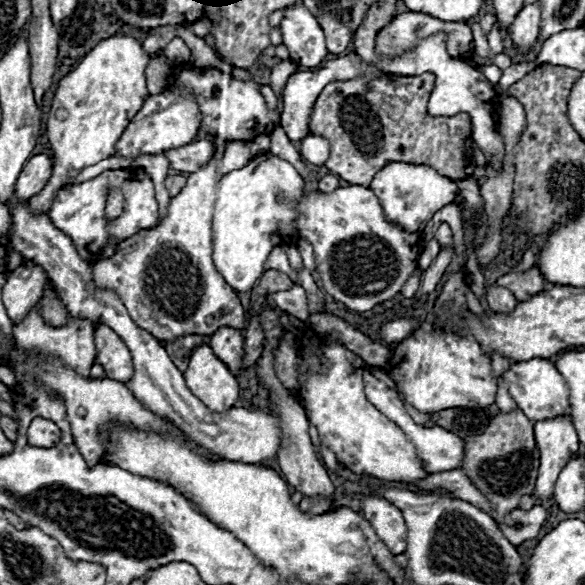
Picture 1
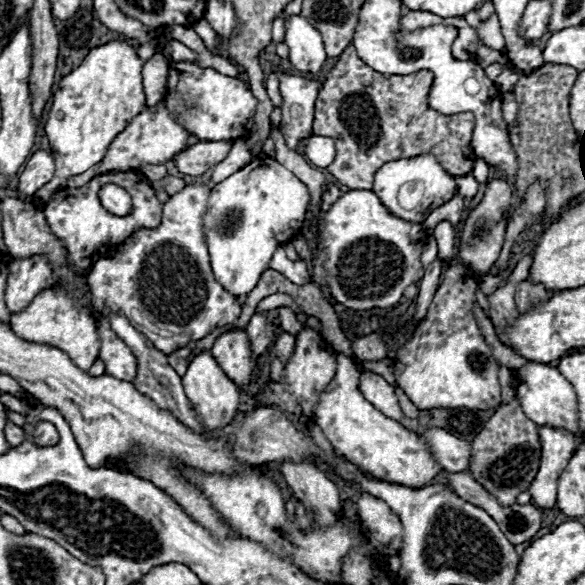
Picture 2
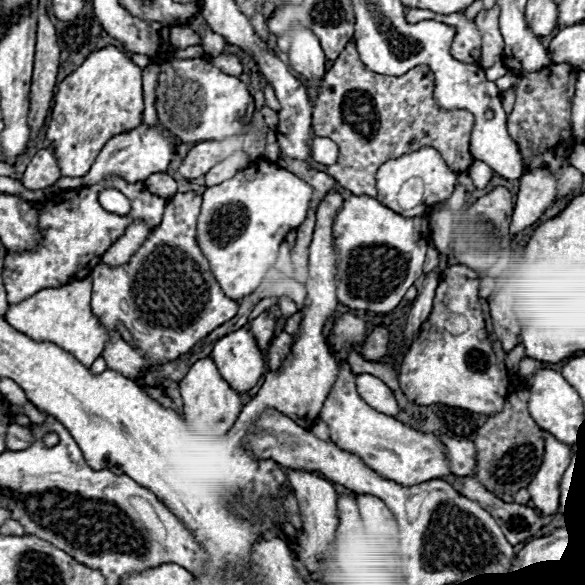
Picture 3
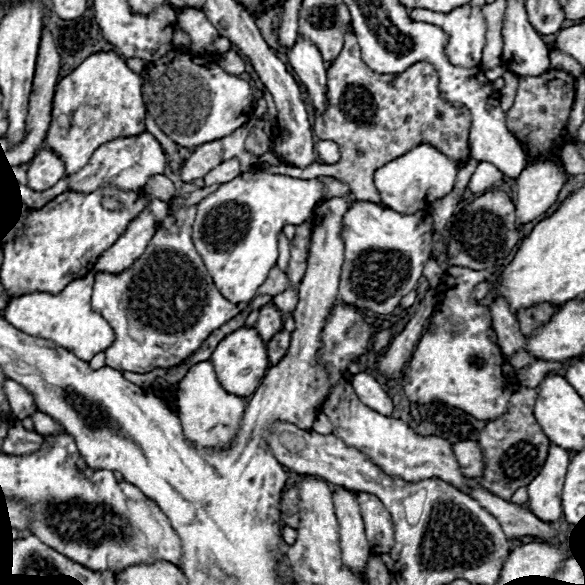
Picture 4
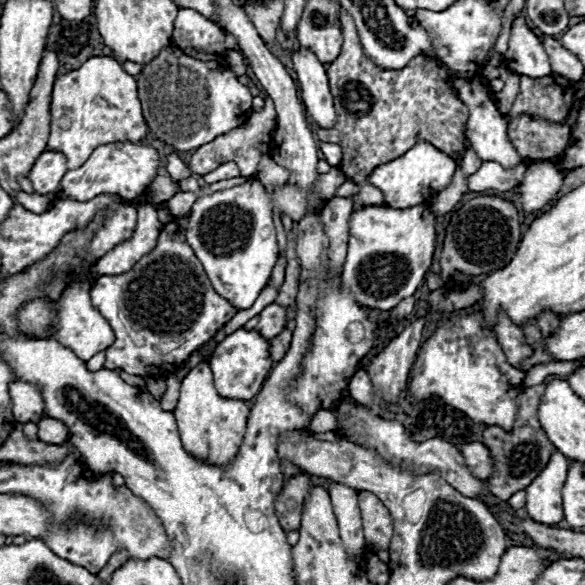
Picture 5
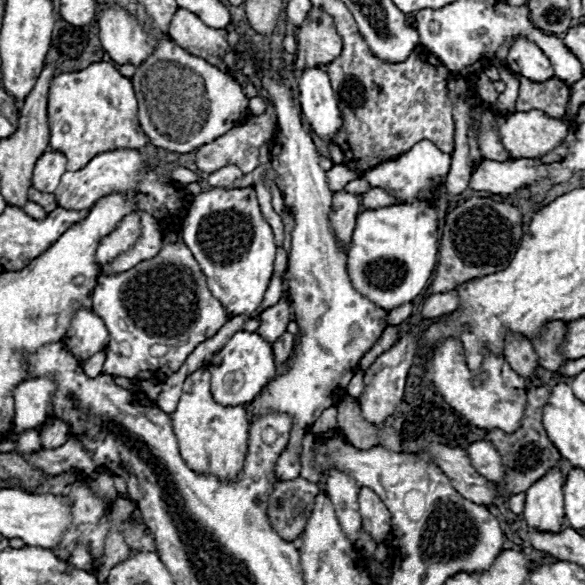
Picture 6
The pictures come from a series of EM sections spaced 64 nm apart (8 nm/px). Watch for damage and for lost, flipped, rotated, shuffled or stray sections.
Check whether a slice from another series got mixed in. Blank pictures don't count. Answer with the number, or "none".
none

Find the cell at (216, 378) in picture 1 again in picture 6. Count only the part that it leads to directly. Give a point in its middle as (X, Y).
(213, 438)

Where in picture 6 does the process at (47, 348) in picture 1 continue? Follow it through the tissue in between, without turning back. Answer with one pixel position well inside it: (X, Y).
(86, 336)

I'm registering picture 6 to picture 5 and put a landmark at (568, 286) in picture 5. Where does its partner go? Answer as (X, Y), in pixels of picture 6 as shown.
(568, 286)

